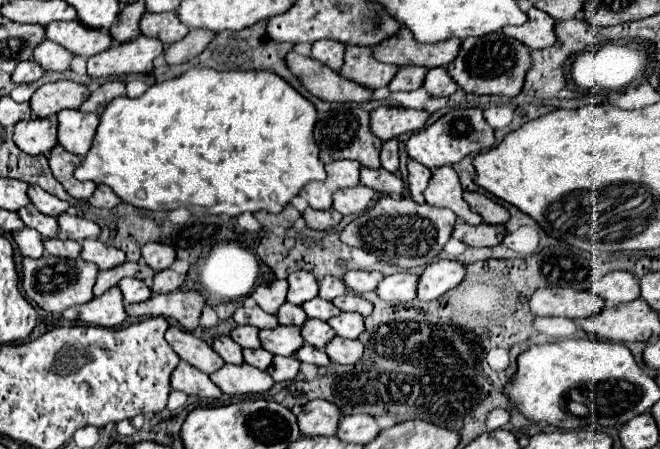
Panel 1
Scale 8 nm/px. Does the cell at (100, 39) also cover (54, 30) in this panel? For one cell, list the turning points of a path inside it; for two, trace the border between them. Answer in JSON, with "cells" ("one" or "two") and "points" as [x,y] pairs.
{"cells":"one","points":[[100,38],[90,38]]}

